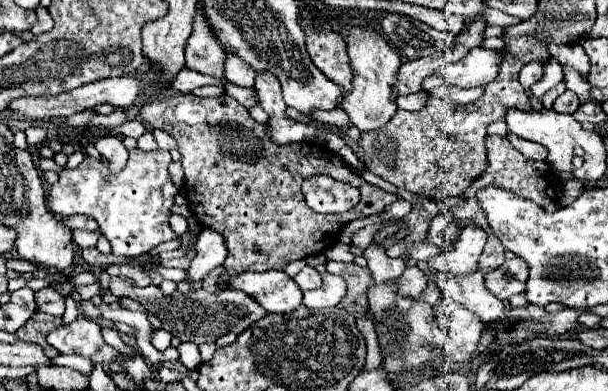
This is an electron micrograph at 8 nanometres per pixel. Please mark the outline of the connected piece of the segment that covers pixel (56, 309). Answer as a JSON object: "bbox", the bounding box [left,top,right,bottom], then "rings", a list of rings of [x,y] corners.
{"bbox":[35,287,65,317],"rings":[[[45,287],[41,291],[35,291],[35,299],[39,303],[39,311],[43,311],[43,313],[51,313],[51,315],[61,317],[63,311],[65,311],[65,297],[59,295],[51,287]]]}

